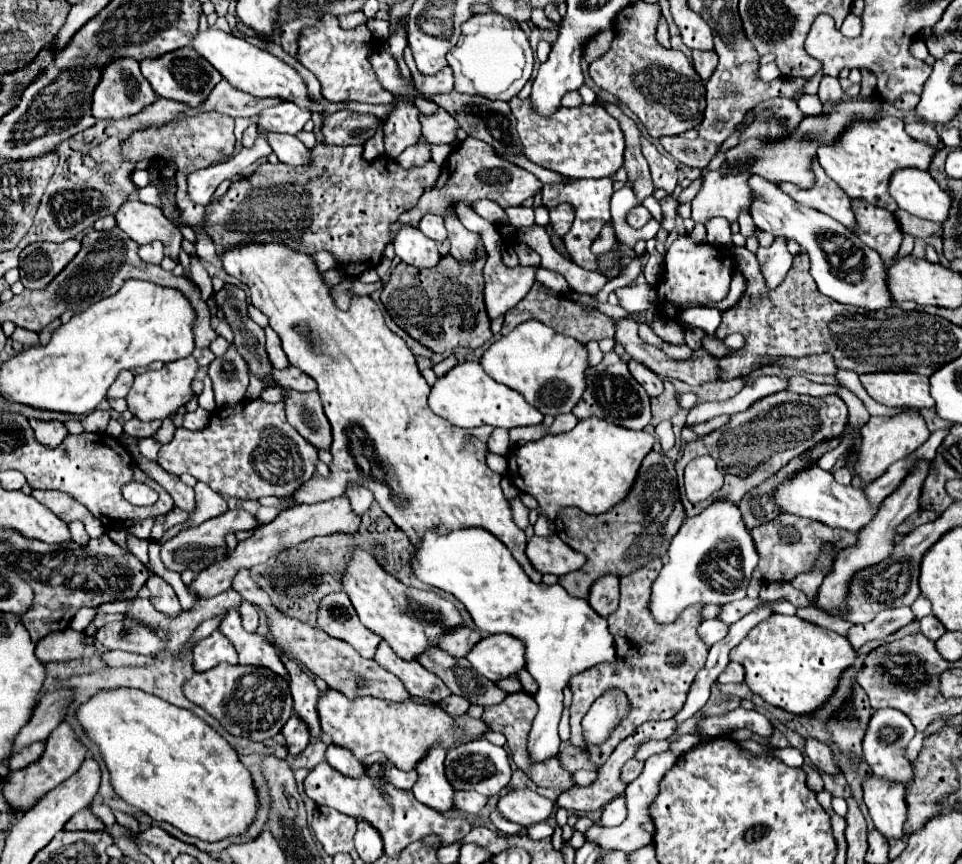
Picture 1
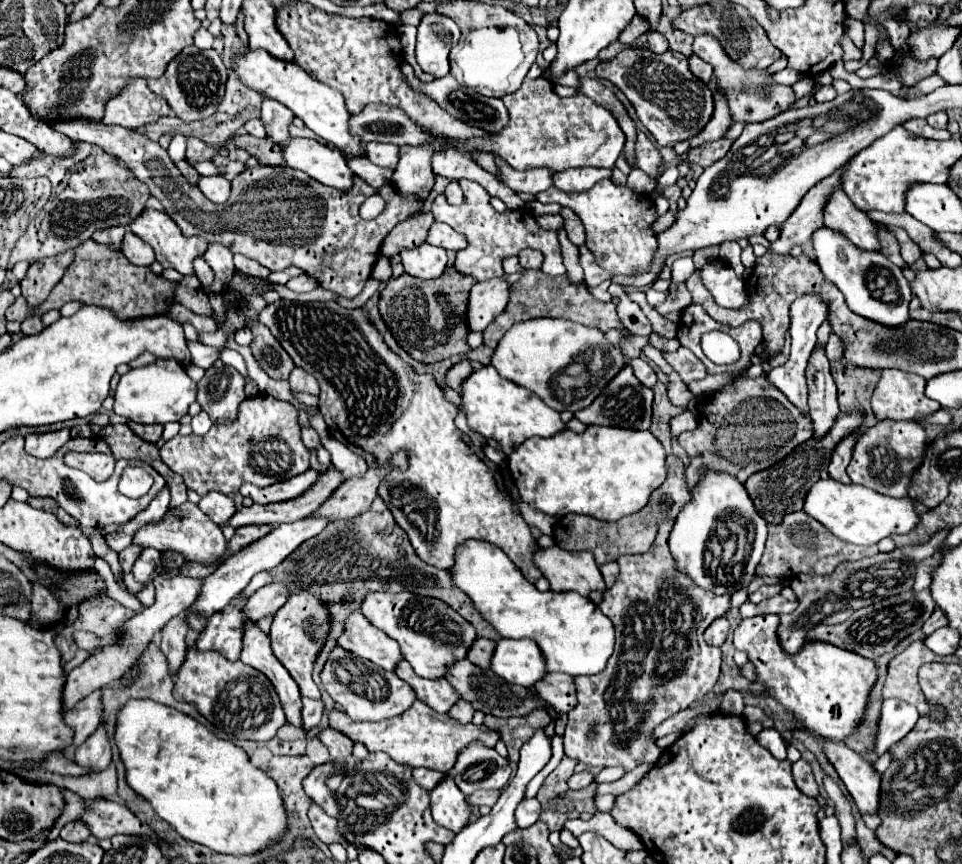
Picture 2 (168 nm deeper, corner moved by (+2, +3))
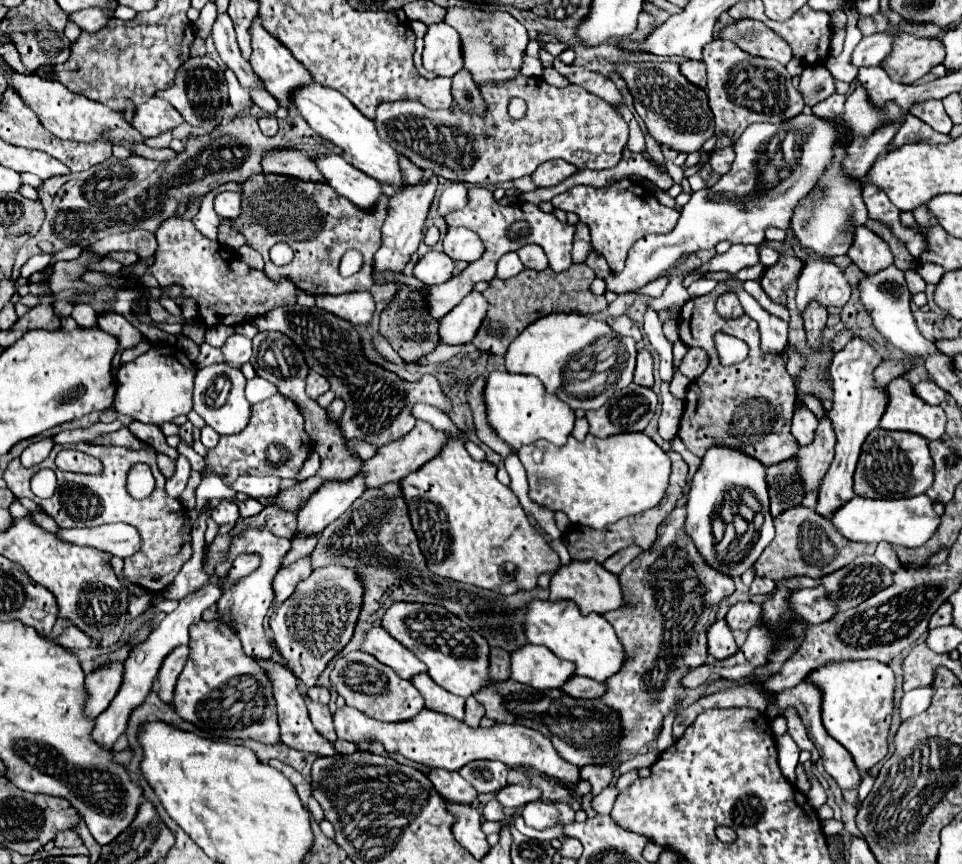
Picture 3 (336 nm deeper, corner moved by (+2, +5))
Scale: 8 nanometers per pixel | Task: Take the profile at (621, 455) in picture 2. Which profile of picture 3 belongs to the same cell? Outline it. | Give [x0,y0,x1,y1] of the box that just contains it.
[518,432,670,530]

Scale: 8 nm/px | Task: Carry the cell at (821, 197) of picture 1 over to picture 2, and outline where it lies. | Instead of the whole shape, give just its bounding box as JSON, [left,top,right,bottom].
[824,190,880,252]

